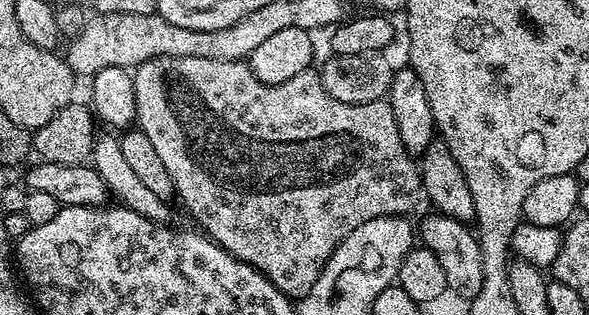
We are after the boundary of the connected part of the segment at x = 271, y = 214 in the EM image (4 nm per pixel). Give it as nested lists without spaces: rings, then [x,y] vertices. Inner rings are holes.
[[[155,57],[141,62],[133,73],[135,94],[137,95],[137,125],[153,143],[165,170],[172,177],[178,199],[183,200],[185,208],[191,212],[198,228],[212,241],[223,246],[226,253],[232,253],[238,261],[249,263],[254,269],[264,273],[289,298],[300,299],[309,293],[316,282],[326,260],[333,255],[335,248],[355,227],[366,220],[378,216],[407,215],[414,207],[415,200],[421,197],[423,180],[419,177],[416,158],[408,153],[405,143],[401,143],[401,131],[397,131],[397,119],[393,119],[393,107],[385,99],[373,103],[341,103],[325,91],[319,73],[314,68],[285,79],[285,83],[266,85],[253,75],[246,60],[229,62],[228,60]]]

